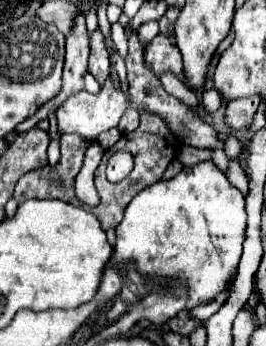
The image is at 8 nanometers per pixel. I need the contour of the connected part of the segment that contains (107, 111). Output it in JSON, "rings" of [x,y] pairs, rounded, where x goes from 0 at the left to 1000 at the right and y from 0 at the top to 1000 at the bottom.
{"rings":[[[417,237],[395,243],[395,254],[380,254],[380,266],[335,272],[335,266],[297,266],[282,277],[267,277],[222,318],[214,318],[214,347],[222,347],[222,376],[237,387],[297,387],[312,393],[327,410],[357,410],[372,399],[372,387],[432,370],[447,358],[455,329],[470,324],[477,306],[477,277],[455,260],[432,260],[417,249]]]}

